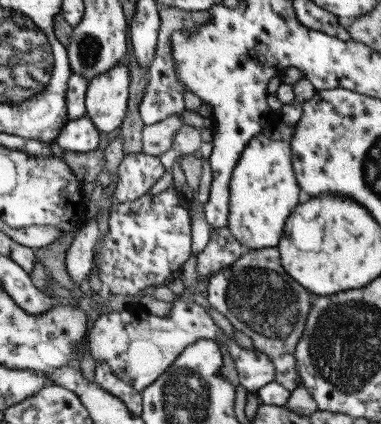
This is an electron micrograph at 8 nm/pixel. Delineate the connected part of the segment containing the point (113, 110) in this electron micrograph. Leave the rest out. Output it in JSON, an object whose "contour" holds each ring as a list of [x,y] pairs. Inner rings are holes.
{"contour":[[[123,63],[89,81],[86,114],[103,137],[122,125],[128,107],[129,85],[130,68]]]}

